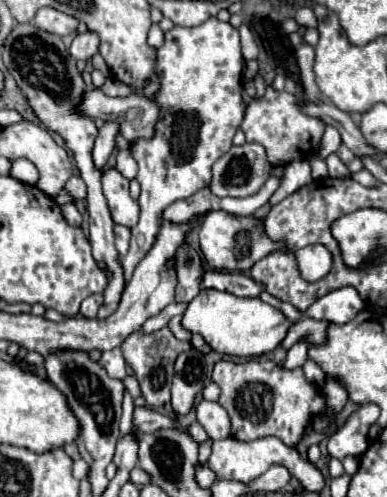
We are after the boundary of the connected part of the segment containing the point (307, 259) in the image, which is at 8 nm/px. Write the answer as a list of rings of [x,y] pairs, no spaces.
[[[323,245],[303,247],[295,255],[297,255],[297,261],[299,261],[301,275],[307,281],[319,281],[331,269],[331,253]]]

